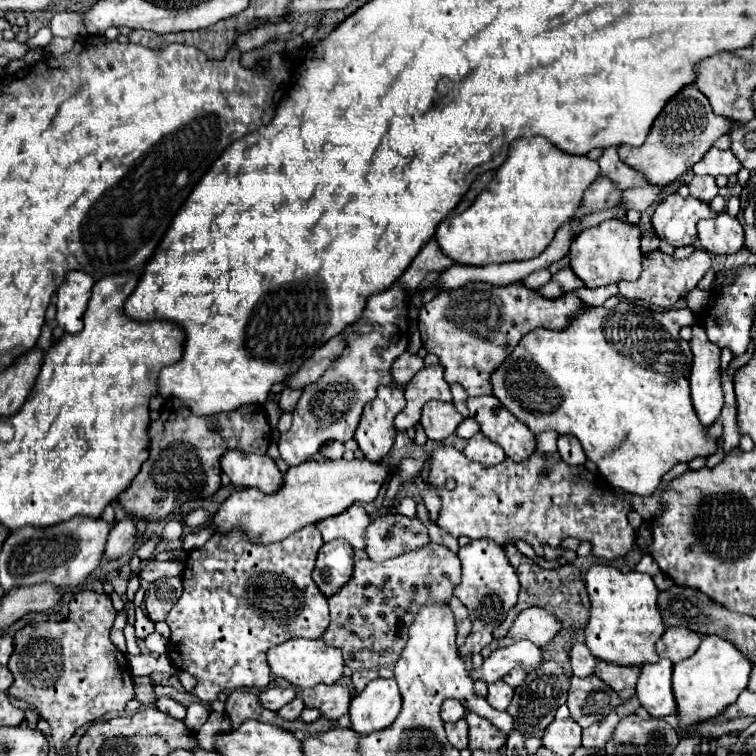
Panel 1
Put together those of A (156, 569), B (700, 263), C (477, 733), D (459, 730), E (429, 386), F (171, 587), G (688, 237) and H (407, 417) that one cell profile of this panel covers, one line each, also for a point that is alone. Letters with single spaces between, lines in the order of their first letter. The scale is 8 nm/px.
A
B
C
D
E H
F
G

